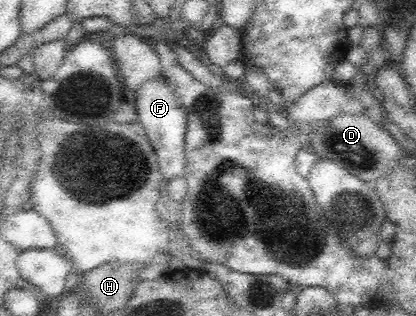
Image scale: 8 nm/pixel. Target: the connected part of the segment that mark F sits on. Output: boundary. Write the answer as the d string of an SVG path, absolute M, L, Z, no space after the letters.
M156 75L152 79L148 79L146 83L142 83L136 89L136 109L137 120L144 126L144 131L150 140L151 146L154 148L157 155L157 164L159 170L165 181L176 179L176 177L184 177L184 170L186 169L186 156L185 156L185 133L187 132L187 111L180 105L180 97L174 91L171 85L168 85L167 80L162 75Z

